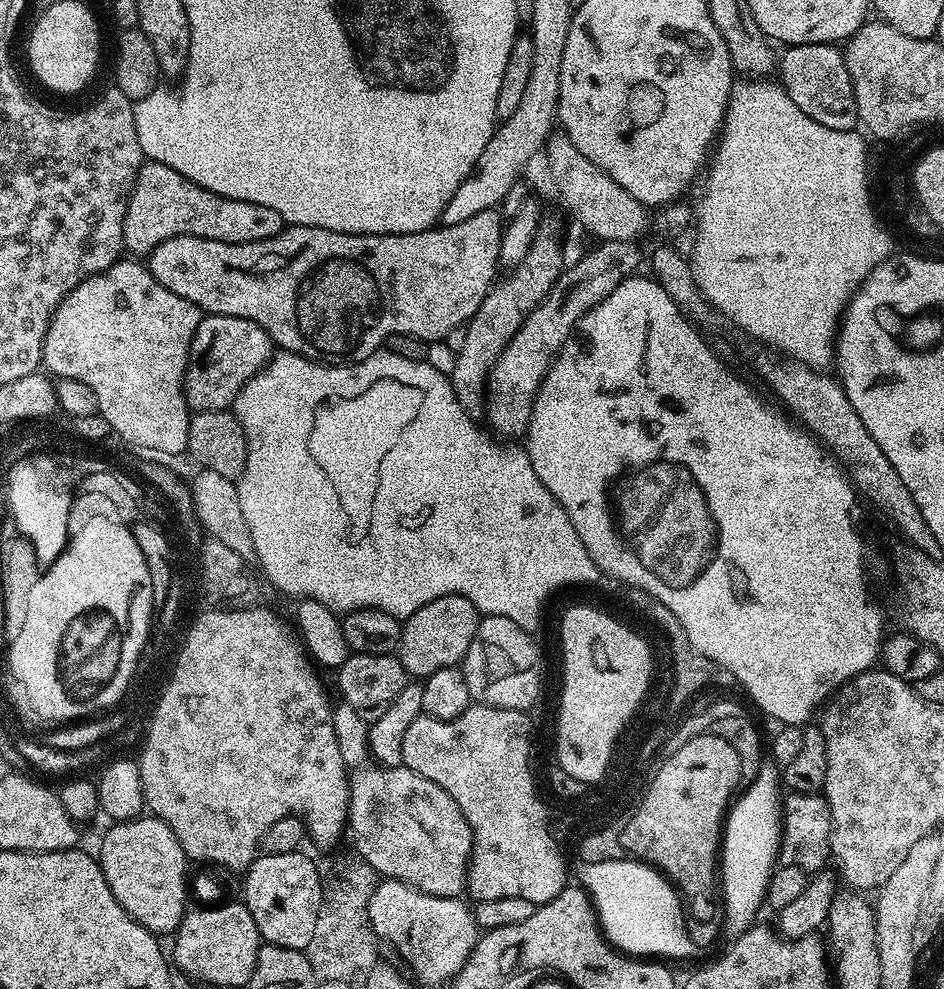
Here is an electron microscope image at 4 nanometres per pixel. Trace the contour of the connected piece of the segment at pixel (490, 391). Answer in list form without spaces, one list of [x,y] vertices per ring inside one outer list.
[[[606,240],[597,243],[596,246],[597,248],[589,250],[588,256],[574,261],[573,264],[571,261],[565,267],[559,278],[554,282],[552,289],[546,294],[546,298],[529,314],[526,322],[522,322],[518,334],[514,334],[514,338],[510,338],[510,342],[489,370],[486,393],[486,420],[489,420],[487,423],[497,437],[520,438],[527,433],[532,407],[536,401],[536,396],[540,392],[542,382],[547,378],[548,371],[552,368],[552,361],[564,349],[565,342],[572,339],[574,329],[579,325],[580,319],[591,308],[601,304],[623,280],[627,280],[629,276],[633,275],[634,270],[639,269],[636,267],[640,267],[642,264],[642,258],[639,256],[628,256],[628,252],[620,252],[620,241]]]

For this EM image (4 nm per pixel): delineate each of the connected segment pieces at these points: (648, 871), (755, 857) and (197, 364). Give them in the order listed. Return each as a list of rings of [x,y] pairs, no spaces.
[[[630,858],[583,863],[579,867],[577,881],[593,900],[601,931],[614,948],[638,958],[664,960],[688,958],[697,953],[689,936],[683,901],[663,873]]]
[[[766,758],[759,766],[759,773],[754,782],[745,787],[746,792],[740,800],[738,798],[733,803],[725,819],[720,852],[720,891],[724,909],[721,931],[730,940],[741,936],[755,923],[754,918],[765,903],[765,890],[776,866],[782,831],[781,778],[779,765]]]
[[[205,315],[194,330],[184,375],[184,397],[192,412],[229,411],[238,394],[254,374],[268,365],[274,355],[272,339],[254,322],[233,316]]]

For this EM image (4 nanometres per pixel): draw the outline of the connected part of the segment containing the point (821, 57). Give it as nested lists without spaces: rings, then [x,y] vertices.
[[[794,44],[783,51],[778,56],[778,80],[794,98],[794,106],[802,114],[810,114],[823,128],[853,131],[861,121],[845,53],[834,44]]]

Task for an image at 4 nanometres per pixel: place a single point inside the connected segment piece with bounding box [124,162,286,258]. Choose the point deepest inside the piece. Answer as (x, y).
(164, 204)

